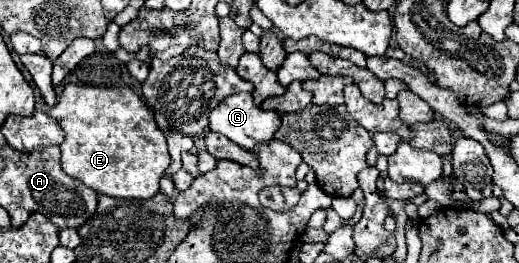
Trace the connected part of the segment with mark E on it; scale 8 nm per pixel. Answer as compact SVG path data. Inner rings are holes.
M67 85L59 103L51 107L49 115L63 127L65 141L61 143L61 167L69 177L83 181L97 193L119 199L149 199L159 193L159 181L165 175L171 159L163 131L157 127L151 109L129 87L87 87Z

